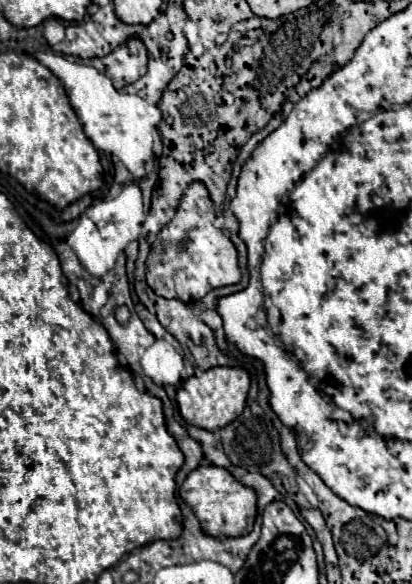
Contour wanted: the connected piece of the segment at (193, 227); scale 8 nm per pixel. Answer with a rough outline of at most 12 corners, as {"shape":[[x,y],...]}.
{"shape":[[191,183],[147,257],[147,285],[199,301],[241,281],[213,201]]}

